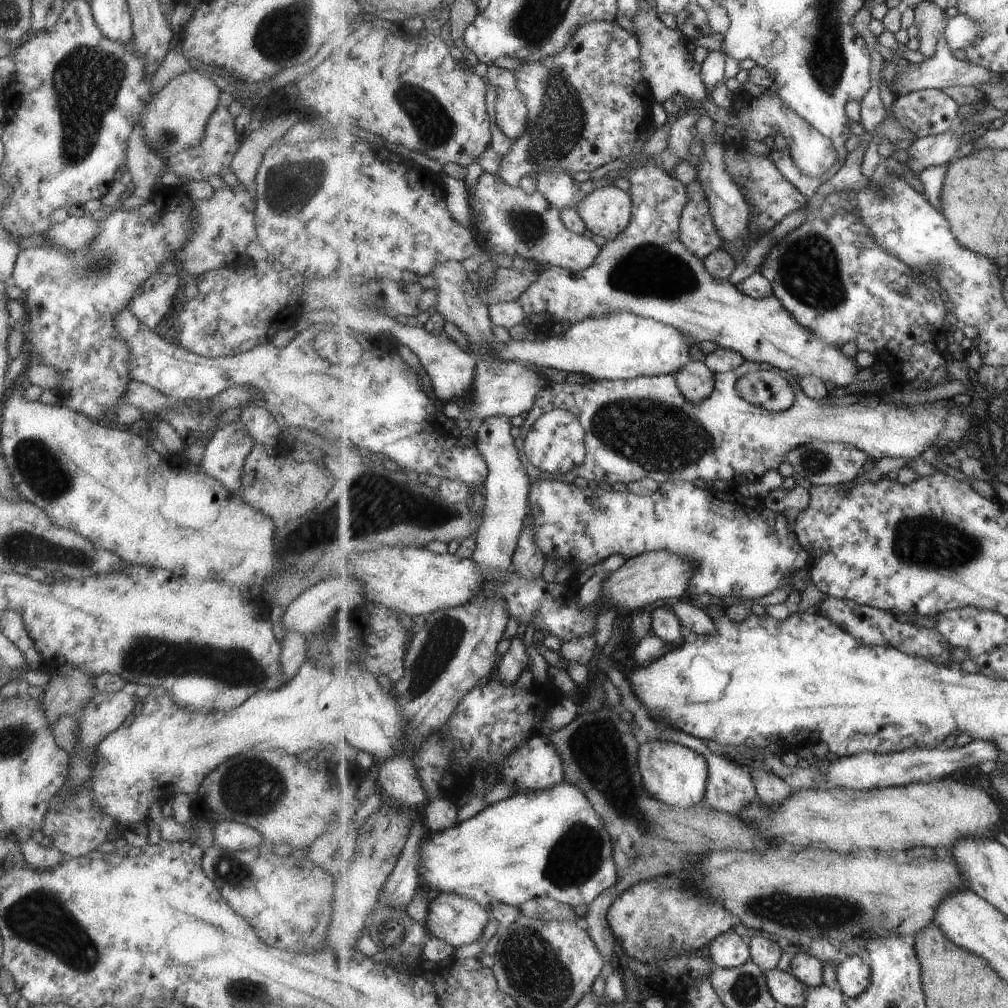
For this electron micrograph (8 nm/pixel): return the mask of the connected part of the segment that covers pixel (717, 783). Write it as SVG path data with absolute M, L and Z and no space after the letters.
M685 734L685 738L679 738L679 744L689 744L691 748L703 752L710 763L710 780L708 782L706 797L703 800L703 806L705 808L709 807L718 811L728 812L730 815L737 815L739 811L742 811L749 804L756 802L758 800L758 790L756 787L756 781L752 775L751 768L743 764L740 766L735 766L729 760L723 760L723 756L717 756L713 754L707 746L705 746L705 739L699 739L694 737L692 734Z

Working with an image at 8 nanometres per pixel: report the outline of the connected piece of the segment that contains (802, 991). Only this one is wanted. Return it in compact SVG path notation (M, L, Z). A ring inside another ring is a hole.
M778 968L767 972L768 985L775 1000L785 1007L803 1007L807 1000L808 986L795 975Z

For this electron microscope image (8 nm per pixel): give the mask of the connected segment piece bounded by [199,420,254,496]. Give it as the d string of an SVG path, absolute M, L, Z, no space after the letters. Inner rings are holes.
M239 420L220 426L204 446L199 466L230 493L240 496L241 469L254 440Z

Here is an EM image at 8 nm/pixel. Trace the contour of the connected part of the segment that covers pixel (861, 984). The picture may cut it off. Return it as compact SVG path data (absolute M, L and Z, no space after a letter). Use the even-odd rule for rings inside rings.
M859 954L843 957L835 972L839 989L851 999L861 996L872 981L869 962L865 956Z

